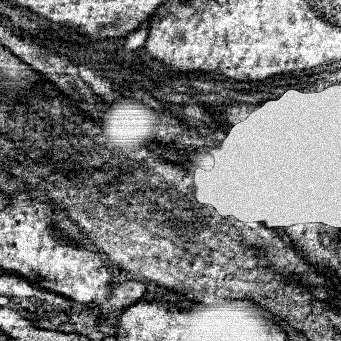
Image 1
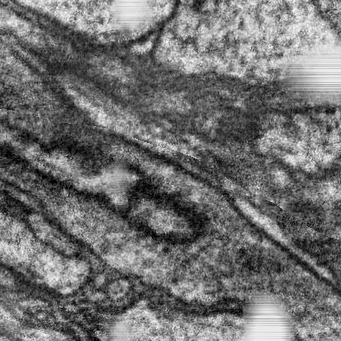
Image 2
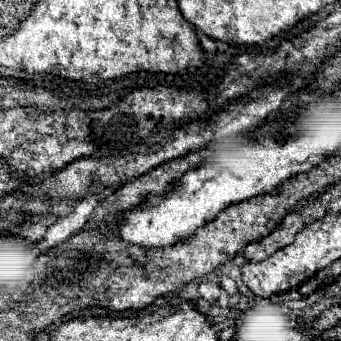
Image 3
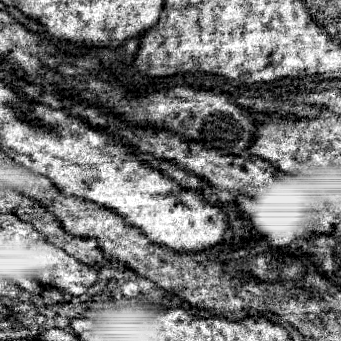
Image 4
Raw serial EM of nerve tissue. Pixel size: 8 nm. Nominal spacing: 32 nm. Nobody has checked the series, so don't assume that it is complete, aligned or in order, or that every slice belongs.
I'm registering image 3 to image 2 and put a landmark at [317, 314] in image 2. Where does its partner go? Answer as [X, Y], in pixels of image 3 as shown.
[11, 317]

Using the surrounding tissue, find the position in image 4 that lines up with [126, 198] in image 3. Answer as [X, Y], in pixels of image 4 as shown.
[214, 198]

